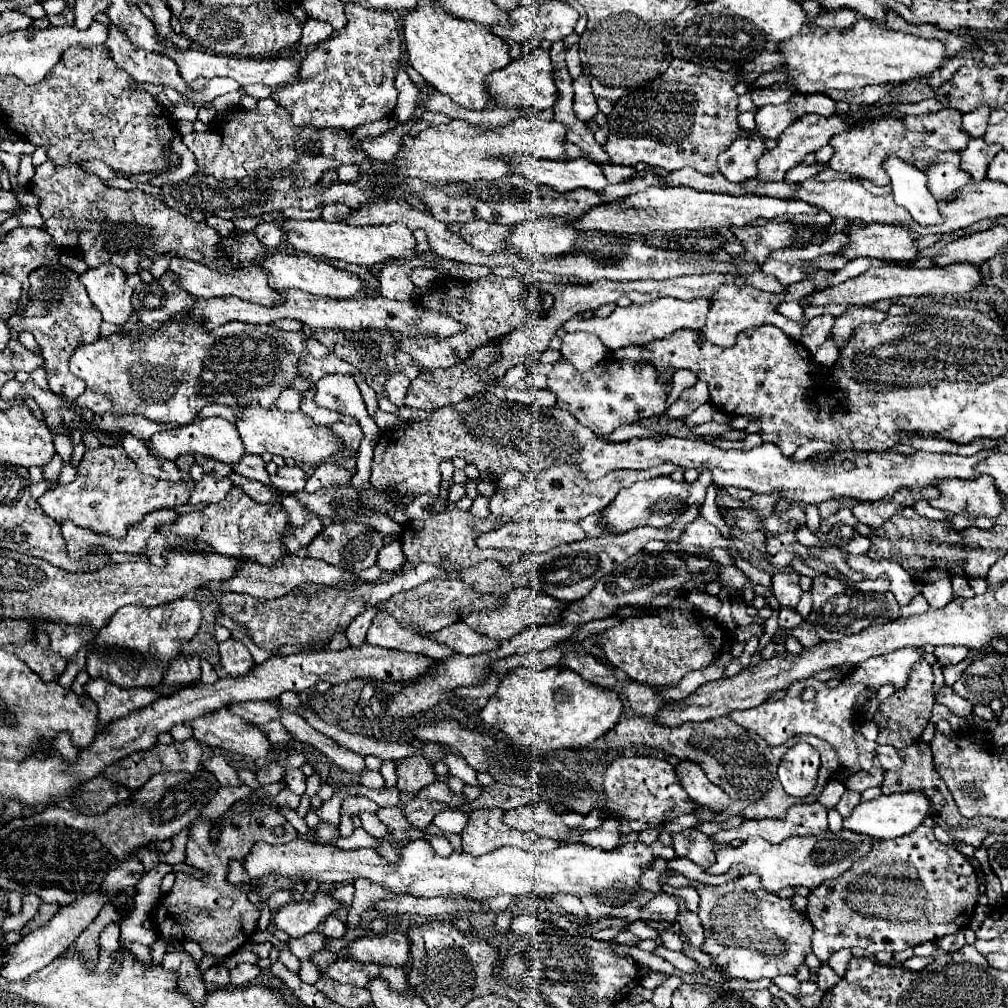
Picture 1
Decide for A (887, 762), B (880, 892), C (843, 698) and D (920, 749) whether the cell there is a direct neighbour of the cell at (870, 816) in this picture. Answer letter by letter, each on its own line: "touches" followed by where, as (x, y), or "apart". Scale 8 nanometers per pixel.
A: apart
B: touches (899, 836)
C: apart
D: touches (913, 791)

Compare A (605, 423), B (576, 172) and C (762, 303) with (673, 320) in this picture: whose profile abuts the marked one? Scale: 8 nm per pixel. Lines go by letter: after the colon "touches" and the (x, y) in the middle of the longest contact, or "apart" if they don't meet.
A: touches (623, 346)
B: apart
C: touches (706, 314)

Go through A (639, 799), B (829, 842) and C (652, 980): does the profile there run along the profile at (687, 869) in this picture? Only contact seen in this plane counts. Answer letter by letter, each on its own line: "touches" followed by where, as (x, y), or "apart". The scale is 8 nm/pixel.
A: apart
B: touches (713, 874)
C: apart

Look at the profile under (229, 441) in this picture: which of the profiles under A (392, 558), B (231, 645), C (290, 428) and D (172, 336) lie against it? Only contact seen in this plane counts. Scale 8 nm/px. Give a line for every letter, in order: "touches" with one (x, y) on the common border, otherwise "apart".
A: apart
B: apart
C: touches (240, 437)
D: touches (188, 423)

